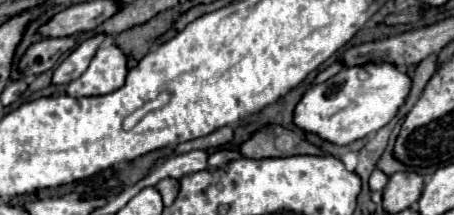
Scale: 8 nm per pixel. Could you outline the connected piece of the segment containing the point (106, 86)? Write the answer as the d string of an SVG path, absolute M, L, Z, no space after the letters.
M107 43L97 49L87 71L67 85L73 97L105 95L123 87L127 75L127 59L119 47Z

